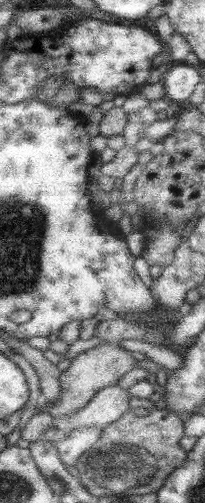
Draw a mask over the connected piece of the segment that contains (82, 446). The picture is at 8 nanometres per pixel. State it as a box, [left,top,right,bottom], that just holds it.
[55,427,102,468]

